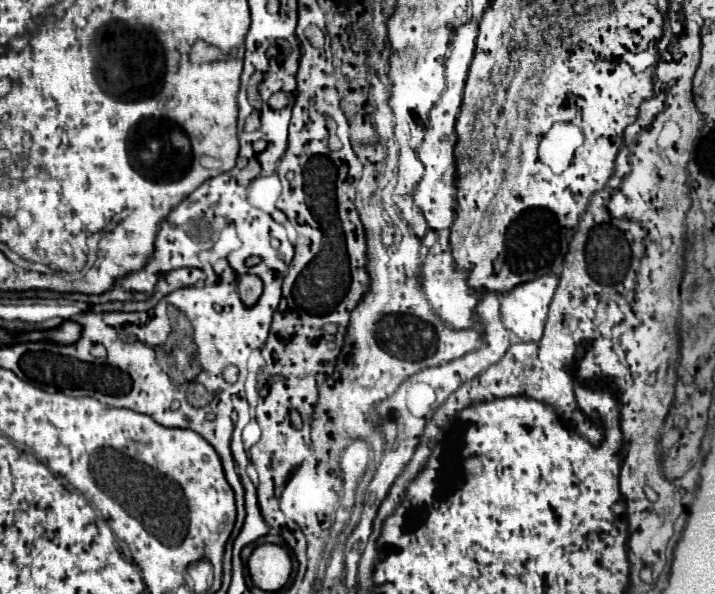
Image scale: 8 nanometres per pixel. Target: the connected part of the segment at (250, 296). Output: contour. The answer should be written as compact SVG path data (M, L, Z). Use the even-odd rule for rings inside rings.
M242 274L238 278L238 292L240 292L240 298L244 300L244 304L252 306L252 304L256 304L256 300L262 294L262 280L254 274Z

